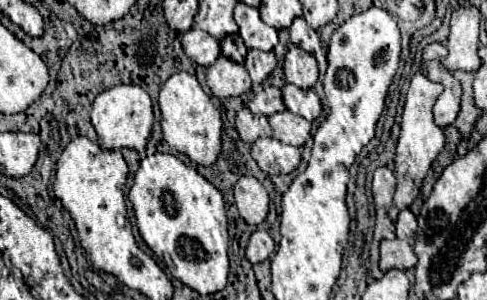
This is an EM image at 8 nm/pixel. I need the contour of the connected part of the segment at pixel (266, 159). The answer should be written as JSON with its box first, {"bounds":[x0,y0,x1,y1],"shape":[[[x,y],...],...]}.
{"bounds":[252,137,302,177],"shape":[[[260,137],[252,145],[252,157],[256,159],[258,167],[270,177],[288,175],[298,169],[302,161],[302,153],[298,147],[284,145],[274,137]]]}

